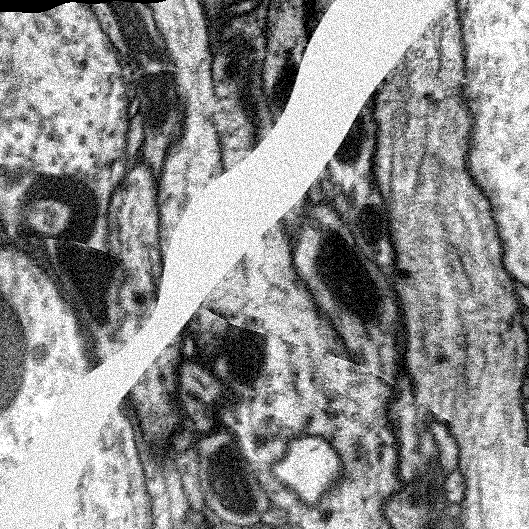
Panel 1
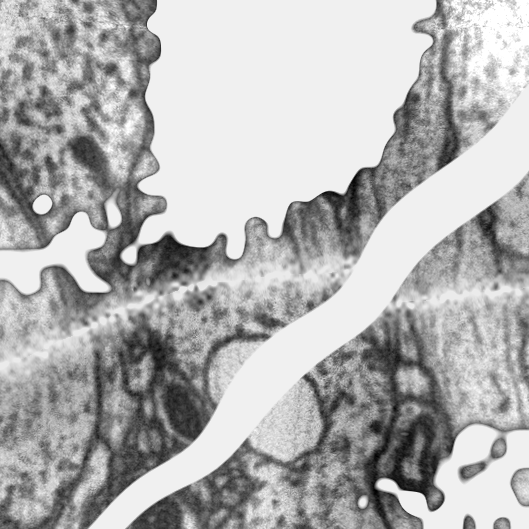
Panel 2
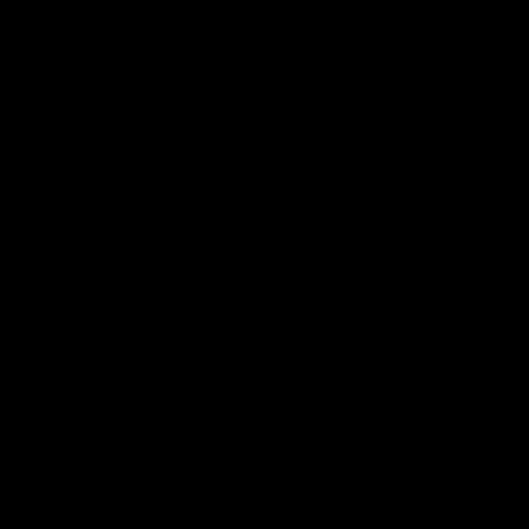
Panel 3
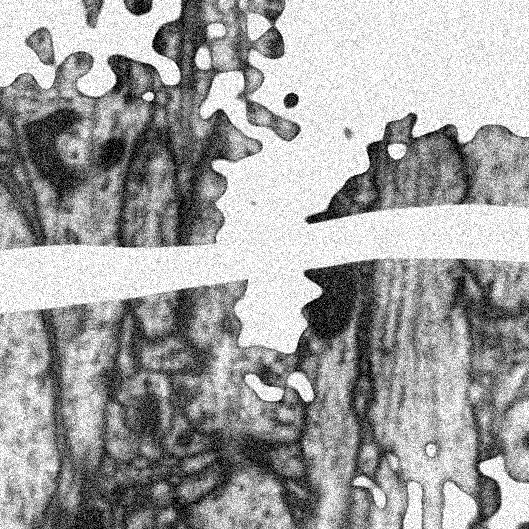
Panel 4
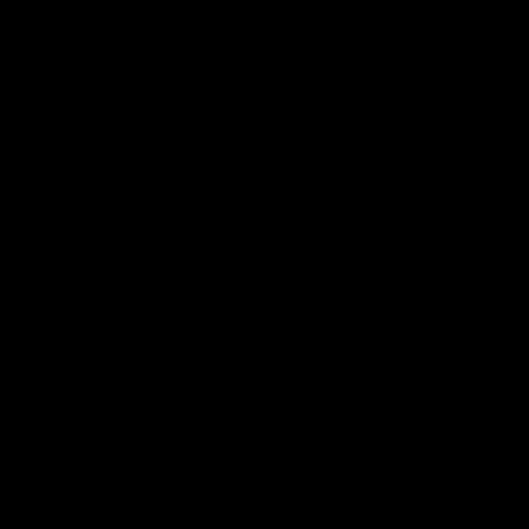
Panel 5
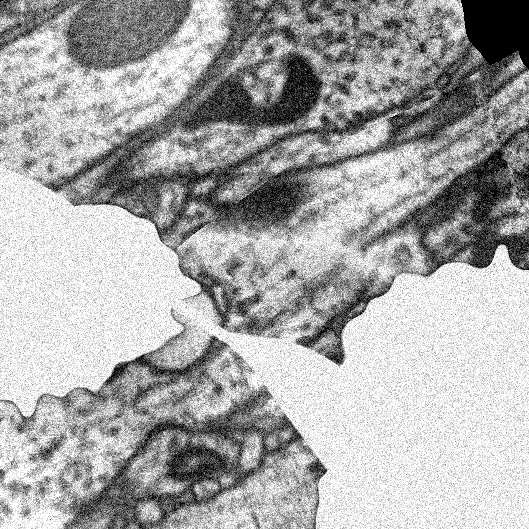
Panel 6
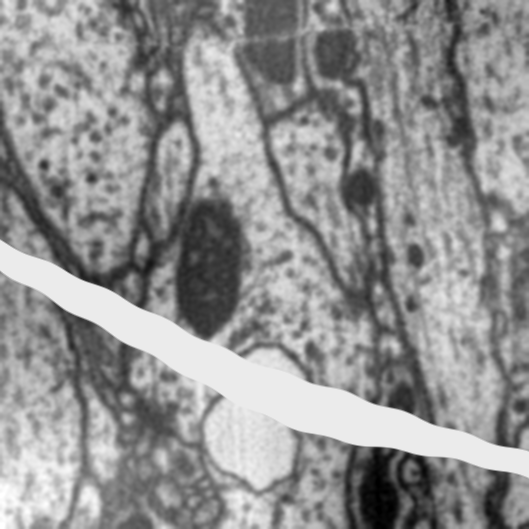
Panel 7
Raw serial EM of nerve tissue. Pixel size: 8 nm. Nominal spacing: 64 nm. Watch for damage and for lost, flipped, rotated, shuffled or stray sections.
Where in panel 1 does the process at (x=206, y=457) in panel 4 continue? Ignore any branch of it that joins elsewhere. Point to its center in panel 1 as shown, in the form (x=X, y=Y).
(x=276, y=517)

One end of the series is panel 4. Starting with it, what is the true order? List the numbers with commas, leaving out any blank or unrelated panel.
4, 1, 6, 2, 7

